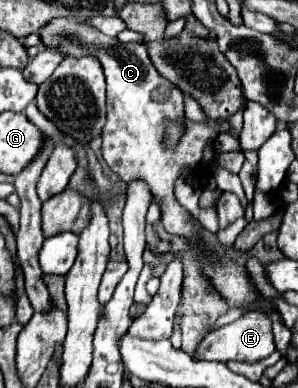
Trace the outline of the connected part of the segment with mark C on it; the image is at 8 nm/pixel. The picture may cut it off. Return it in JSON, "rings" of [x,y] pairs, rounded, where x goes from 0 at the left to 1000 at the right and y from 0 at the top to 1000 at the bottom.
{"rings":[[[185,46],[171,62],[138,72],[131,88],[144,119],[198,119],[218,144],[312,139],[332,149],[359,201],[359,314],[339,340],[339,392],[352,418],[419,469],[453,459],[487,464],[513,495],[513,510],[540,521],[554,593],[654,619],[654,593],[634,577],[634,552],[581,505],[581,474],[621,428],[641,428],[661,454],[701,448],[695,438],[668,433],[668,418],[688,371],[735,345],[735,320],[721,309],[701,309],[695,320],[628,309],[628,345],[614,345],[601,376],[587,387],[547,387],[534,366],[534,356],[547,356],[547,304],[601,304],[601,294],[614,294],[614,247],[594,222],[581,222],[520,180],[487,113],[406,113],[393,98],[366,98],[319,72],[279,67],[252,46]]]}

